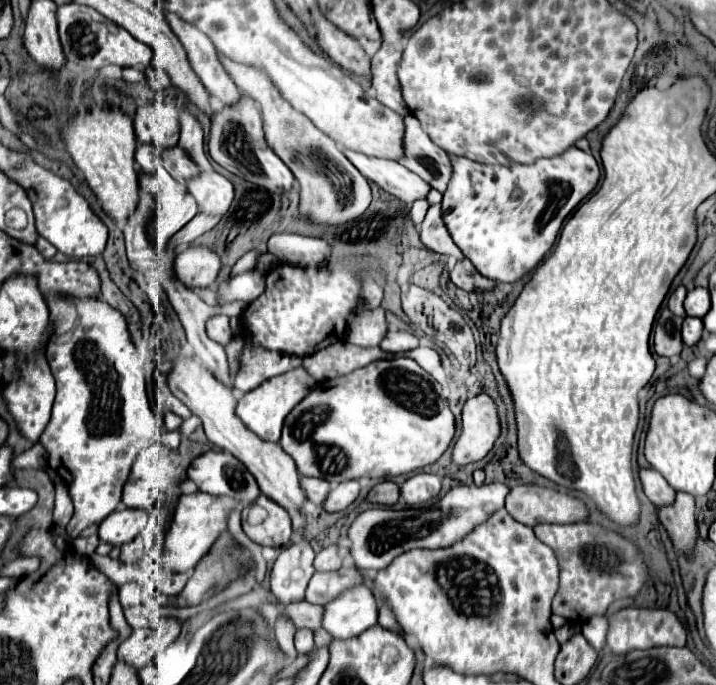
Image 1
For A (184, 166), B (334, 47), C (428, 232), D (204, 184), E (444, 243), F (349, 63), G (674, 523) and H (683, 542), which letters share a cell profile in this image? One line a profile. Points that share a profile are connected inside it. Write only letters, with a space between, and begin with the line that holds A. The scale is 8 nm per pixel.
A
B F
C E
D
G H

